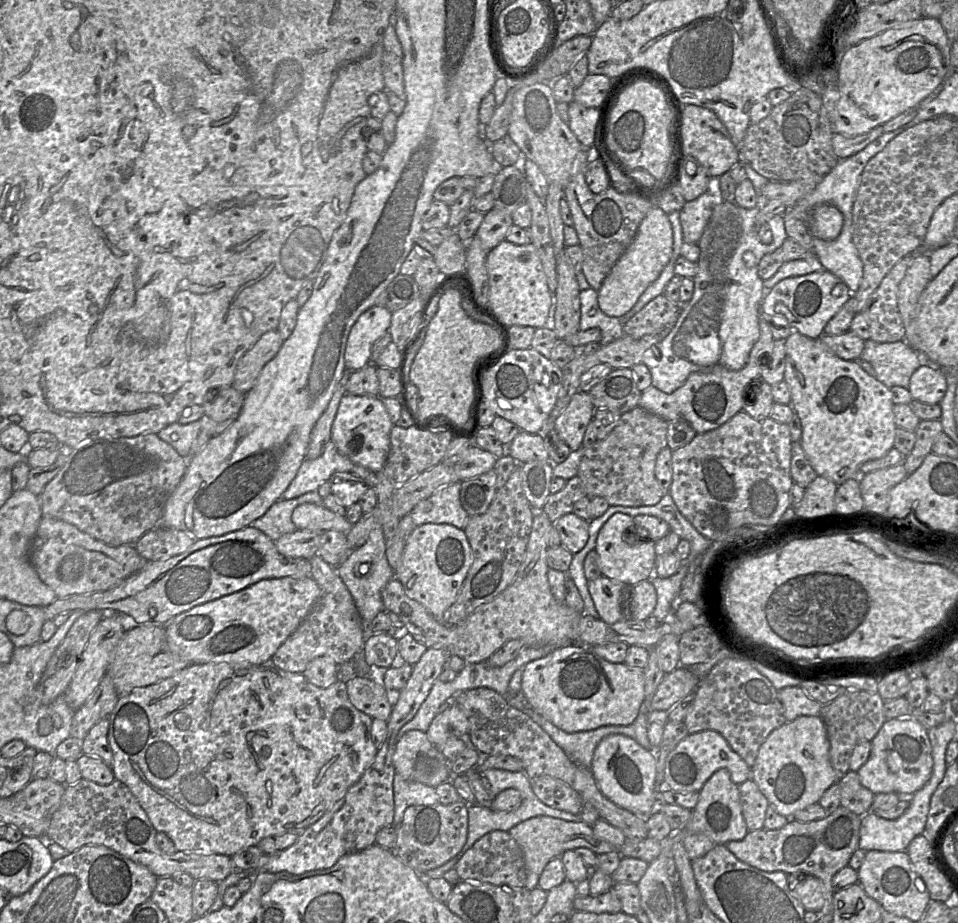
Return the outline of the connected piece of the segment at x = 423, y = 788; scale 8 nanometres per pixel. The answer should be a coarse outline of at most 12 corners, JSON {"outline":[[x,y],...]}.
{"outline":[[404,779],[393,780],[394,818],[398,826],[406,808],[436,805],[435,788]]}

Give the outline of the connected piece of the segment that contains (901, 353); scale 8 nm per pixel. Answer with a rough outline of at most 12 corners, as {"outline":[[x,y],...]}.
{"outline":[[865,340],[859,359],[888,388],[908,389],[921,365],[932,365],[904,340]]}

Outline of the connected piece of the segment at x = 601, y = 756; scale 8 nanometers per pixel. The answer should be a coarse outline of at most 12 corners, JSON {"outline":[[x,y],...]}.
{"outline":[[612,734],[590,769],[605,797],[645,821],[654,748]]}

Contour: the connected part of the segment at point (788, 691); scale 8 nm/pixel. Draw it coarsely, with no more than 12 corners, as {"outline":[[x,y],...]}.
{"outline":[[800,686],[778,690],[786,721],[821,716],[822,705]]}

